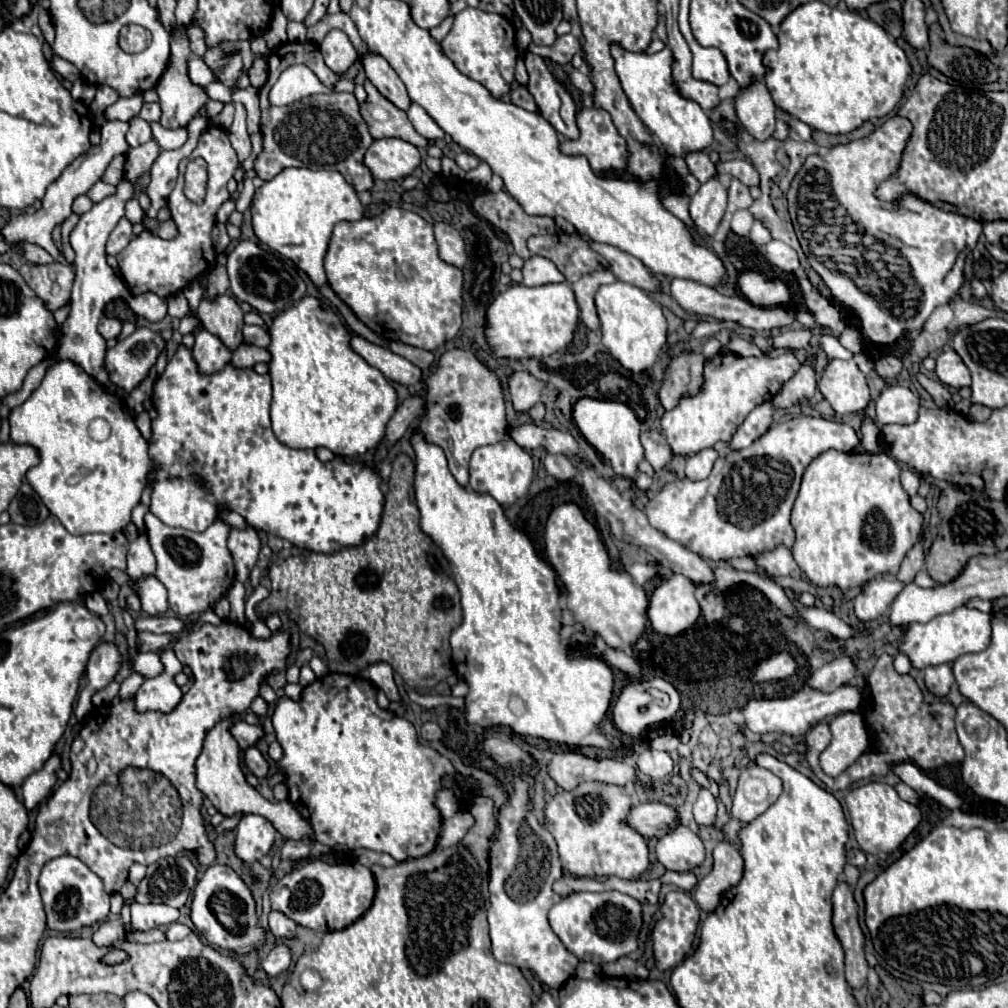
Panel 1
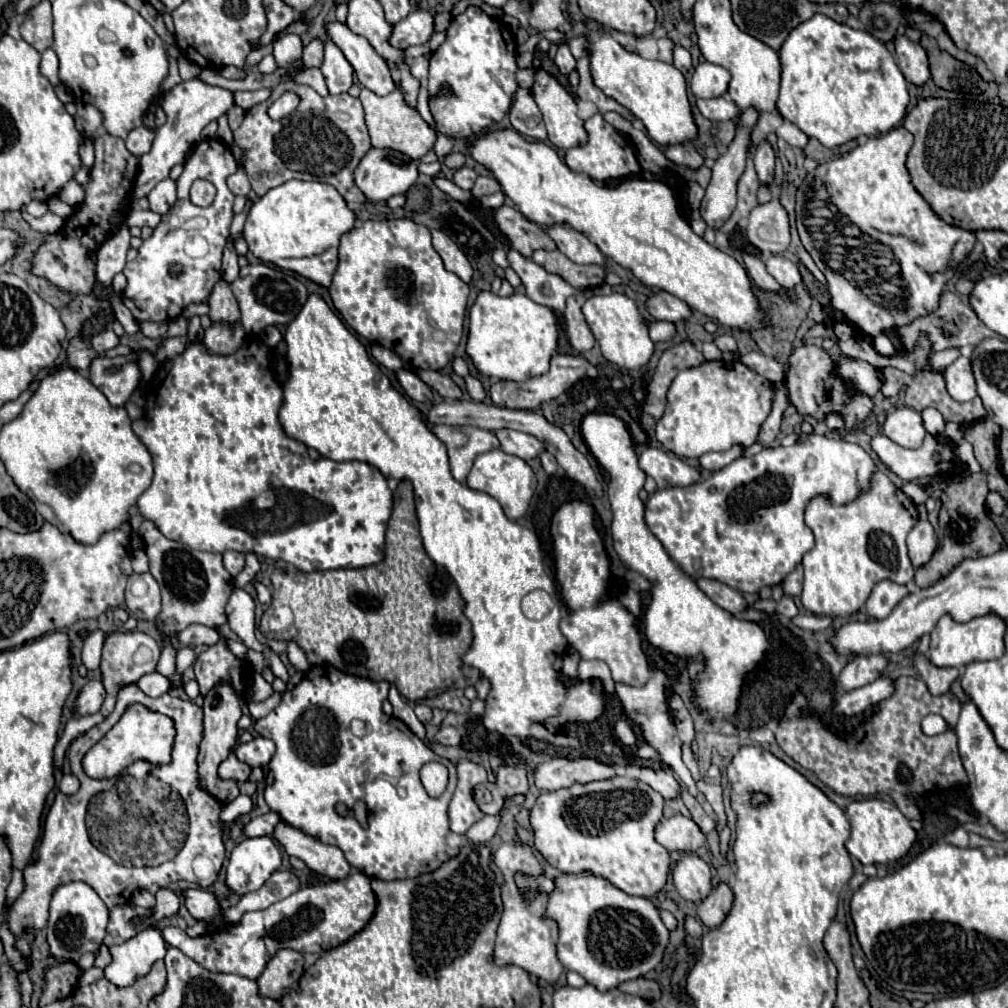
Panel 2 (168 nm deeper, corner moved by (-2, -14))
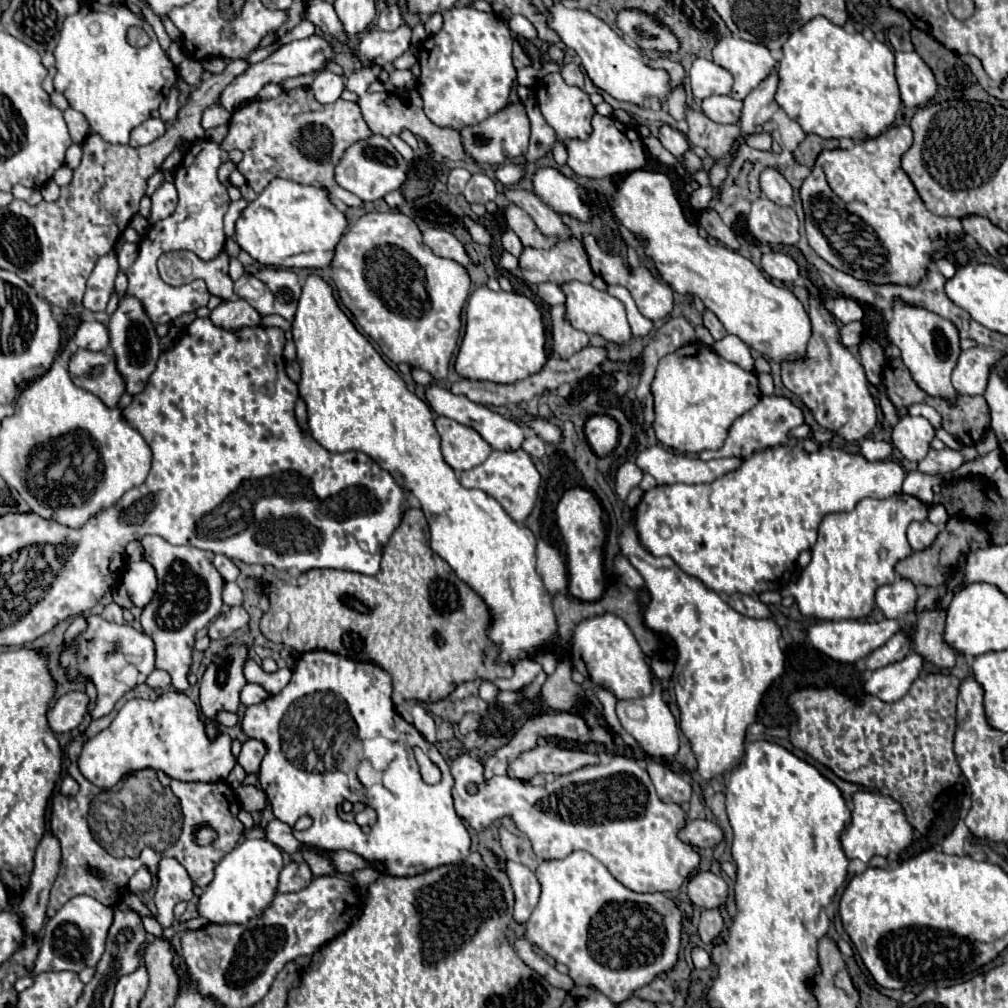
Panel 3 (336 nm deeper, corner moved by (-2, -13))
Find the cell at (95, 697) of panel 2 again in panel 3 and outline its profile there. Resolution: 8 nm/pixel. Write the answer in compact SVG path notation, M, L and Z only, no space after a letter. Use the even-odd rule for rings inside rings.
M68 692L60 696L46 714L50 730L54 734L64 734L74 730L86 714L86 704L88 704L88 696L84 692Z

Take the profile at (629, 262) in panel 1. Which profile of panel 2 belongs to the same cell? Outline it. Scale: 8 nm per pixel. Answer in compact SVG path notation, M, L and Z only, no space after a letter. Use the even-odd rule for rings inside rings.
M554 225L546 229L548 235L554 239L554 243L558 245L558 249L574 263L578 265L600 265L606 267L608 261L602 255L602 251L582 233L574 231L568 225Z

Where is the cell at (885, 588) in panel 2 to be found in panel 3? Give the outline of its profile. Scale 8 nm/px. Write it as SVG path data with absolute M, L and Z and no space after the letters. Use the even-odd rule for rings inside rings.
M900 578L892 584L884 584L876 590L876 604L886 618L906 618L916 608L916 600L916 586L906 578Z

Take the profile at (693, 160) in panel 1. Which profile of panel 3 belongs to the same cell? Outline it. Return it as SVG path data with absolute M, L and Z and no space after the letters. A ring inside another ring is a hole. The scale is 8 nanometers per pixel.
M660 126L660 134L658 140L662 142L662 146L672 152L672 154L684 154L688 150L688 140L684 134L680 134L678 130L670 128L670 126Z

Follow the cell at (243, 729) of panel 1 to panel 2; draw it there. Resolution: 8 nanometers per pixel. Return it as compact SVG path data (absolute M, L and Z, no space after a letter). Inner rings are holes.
M254 737L250 743L238 743L234 749L234 755L238 761L248 763L252 767L264 767L270 763L274 755L274 743L266 737Z

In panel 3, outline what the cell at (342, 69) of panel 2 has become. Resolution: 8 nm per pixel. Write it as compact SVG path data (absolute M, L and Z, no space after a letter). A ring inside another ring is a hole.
M320 70L314 76L314 82L312 82L310 90L314 92L314 98L320 104L332 104L340 98L340 94L344 90L344 80L336 74L332 74L330 70Z

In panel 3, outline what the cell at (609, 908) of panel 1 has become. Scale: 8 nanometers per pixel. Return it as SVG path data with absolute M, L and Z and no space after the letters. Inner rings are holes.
M572 852L562 860L546 860L536 868L536 878L540 882L540 898L526 922L524 936L530 944L542 948L556 962L568 966L568 976L576 986L588 986L600 990L614 1004L622 1004L632 994L650 984L662 972L668 972L676 960L682 946L682 912L662 892L638 894L622 886L606 866L588 852Z

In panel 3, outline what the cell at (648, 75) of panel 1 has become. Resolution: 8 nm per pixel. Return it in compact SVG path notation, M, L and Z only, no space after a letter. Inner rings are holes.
M554 2L546 10L546 16L548 16L548 28L552 28L560 36L560 40L580 56L582 66L586 66L588 76L600 90L608 92L616 100L632 104L642 104L646 96L662 98L668 94L668 74L664 74L664 70L654 70L648 64L644 64L640 52L628 46L598 16L586 10L566 8L562 2Z

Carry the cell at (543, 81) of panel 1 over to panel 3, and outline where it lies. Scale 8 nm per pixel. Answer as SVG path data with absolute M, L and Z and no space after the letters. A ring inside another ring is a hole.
M546 74L542 80L538 80L536 84L536 100L538 100L538 106L542 110L542 116L544 120L556 130L558 138L566 144L566 140L572 140L572 138L578 138L578 140L584 140L588 138L588 134L592 132L592 126L590 126L590 120L596 112L594 104L590 102L588 94L578 88L578 86L568 86L560 74Z

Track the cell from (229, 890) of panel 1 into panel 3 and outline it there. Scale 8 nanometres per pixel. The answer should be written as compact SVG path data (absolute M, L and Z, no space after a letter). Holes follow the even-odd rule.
M160 858L158 872L156 872L158 884L154 892L154 904L158 908L158 922L162 928L172 926L172 908L180 900L190 900L192 894L192 880L184 866L172 862L172 858Z

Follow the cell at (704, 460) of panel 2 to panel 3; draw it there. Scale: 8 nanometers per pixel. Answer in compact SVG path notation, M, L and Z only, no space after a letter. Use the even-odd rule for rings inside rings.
M762 396L760 402L744 412L742 416L738 416L728 432L728 438L724 442L722 448L718 450L704 450L700 452L702 460L714 460L714 458L730 458L730 456L740 456L740 458L748 458L752 452L762 450L762 448L772 448L778 444L788 444L790 440L790 430L800 426L804 422L804 412L802 408L798 408L796 404L792 404L792 400L788 400L786 396Z

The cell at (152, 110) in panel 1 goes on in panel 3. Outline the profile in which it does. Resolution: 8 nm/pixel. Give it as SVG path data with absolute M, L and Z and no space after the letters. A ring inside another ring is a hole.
M174 84L174 86L170 88L170 94L162 100L162 104L160 104L160 108L158 108L160 118L162 118L164 122L168 122L168 124L170 124L172 118L176 118L176 114L178 114L178 108L180 108L178 96L180 96L180 90L178 90L178 86Z

